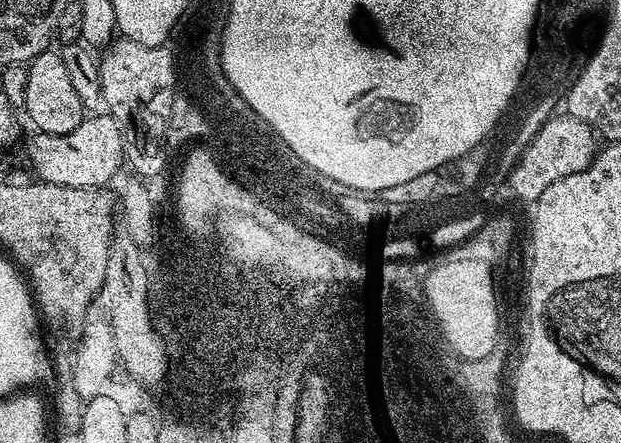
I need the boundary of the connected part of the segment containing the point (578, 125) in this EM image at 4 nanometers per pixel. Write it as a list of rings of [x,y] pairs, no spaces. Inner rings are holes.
[[[554,114],[532,138],[529,146],[522,151],[522,157],[513,165],[514,173],[510,176],[510,188],[522,200],[533,202],[552,186],[552,182],[560,182],[568,174],[576,174],[584,170],[594,161],[600,144],[596,133],[589,124],[569,114]],[[562,115],[562,116],[560,116]]]

